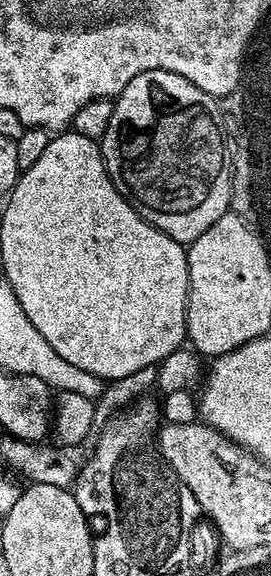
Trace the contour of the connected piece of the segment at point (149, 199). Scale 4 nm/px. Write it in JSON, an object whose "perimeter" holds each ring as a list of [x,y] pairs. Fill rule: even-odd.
{"perimeter":[[[147,70],[143,74],[135,74],[131,82],[113,100],[113,113],[111,114],[111,126],[107,126],[107,134],[99,141],[101,146],[101,157],[105,159],[105,169],[111,178],[111,182],[123,194],[123,198],[137,211],[151,226],[155,226],[163,234],[175,238],[175,242],[183,245],[190,245],[207,226],[215,226],[223,213],[230,211],[229,205],[229,187],[230,176],[229,169],[226,167],[226,157],[224,150],[224,138],[221,136],[220,126],[217,121],[217,100],[211,94],[199,90],[195,82],[187,82],[179,74],[171,74],[171,70]]]}

